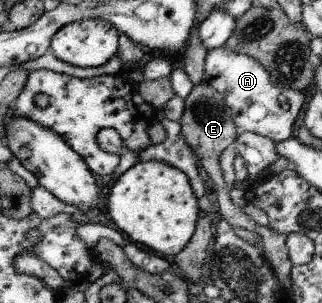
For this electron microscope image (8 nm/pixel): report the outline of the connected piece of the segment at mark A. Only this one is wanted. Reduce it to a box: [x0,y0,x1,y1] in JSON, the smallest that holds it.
[204,45,305,142]

